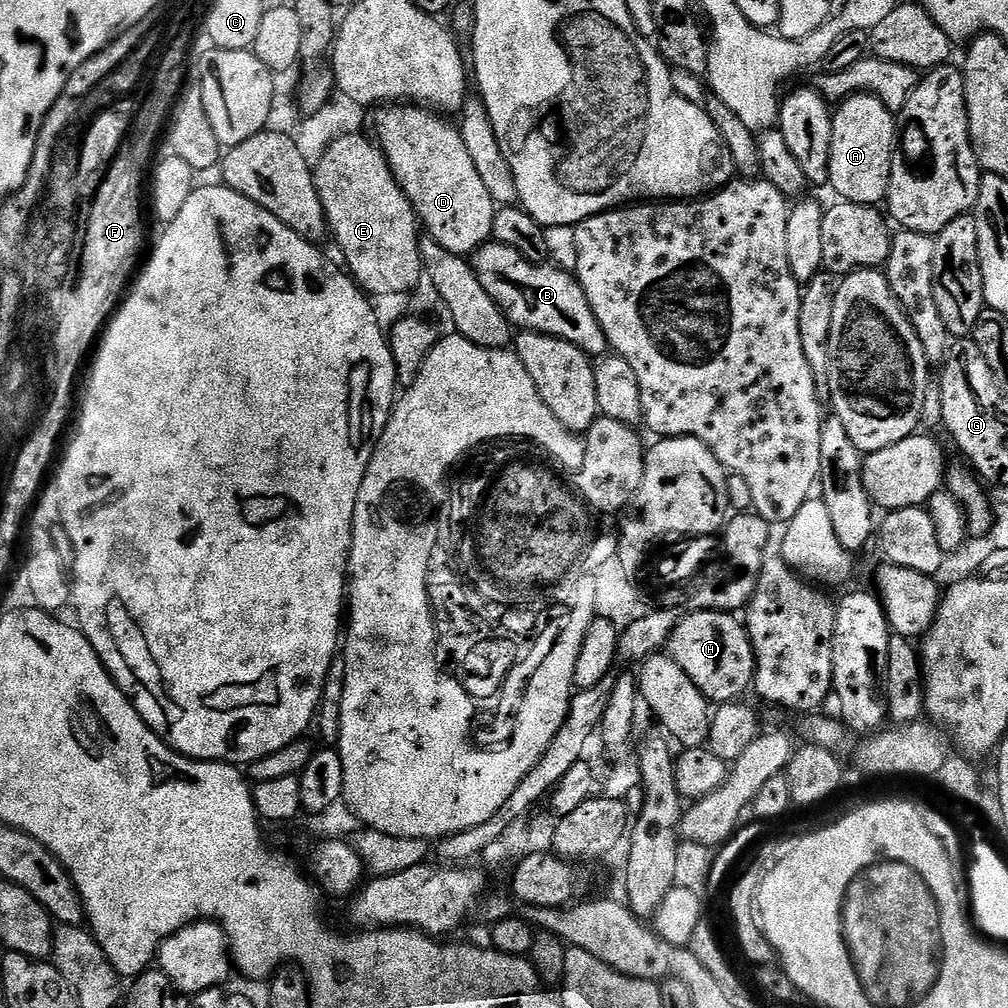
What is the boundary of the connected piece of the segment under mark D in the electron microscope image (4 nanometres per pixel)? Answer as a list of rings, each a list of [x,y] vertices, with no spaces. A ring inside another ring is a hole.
[[[384,106],[377,112],[380,112],[376,116],[375,132],[378,147],[392,170],[392,179],[398,182],[412,204],[423,231],[456,256],[467,257],[489,243],[498,205],[490,198],[490,190],[486,190],[486,185],[482,183],[482,177],[470,159],[470,150],[466,150],[466,142],[462,142],[459,127],[455,123],[447,124],[443,115],[424,106]]]

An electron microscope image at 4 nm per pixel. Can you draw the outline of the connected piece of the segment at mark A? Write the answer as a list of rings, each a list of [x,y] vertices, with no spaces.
[[[875,94],[848,97],[835,109],[828,163],[828,184],[841,201],[880,206],[888,195],[892,155],[898,147],[898,120]]]

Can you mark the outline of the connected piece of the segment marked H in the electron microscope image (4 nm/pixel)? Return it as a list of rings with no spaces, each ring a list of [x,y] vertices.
[[[688,612],[669,637],[667,651],[690,674],[690,682],[717,705],[736,702],[744,691],[753,687],[756,679],[756,659],[748,629],[731,612]]]

